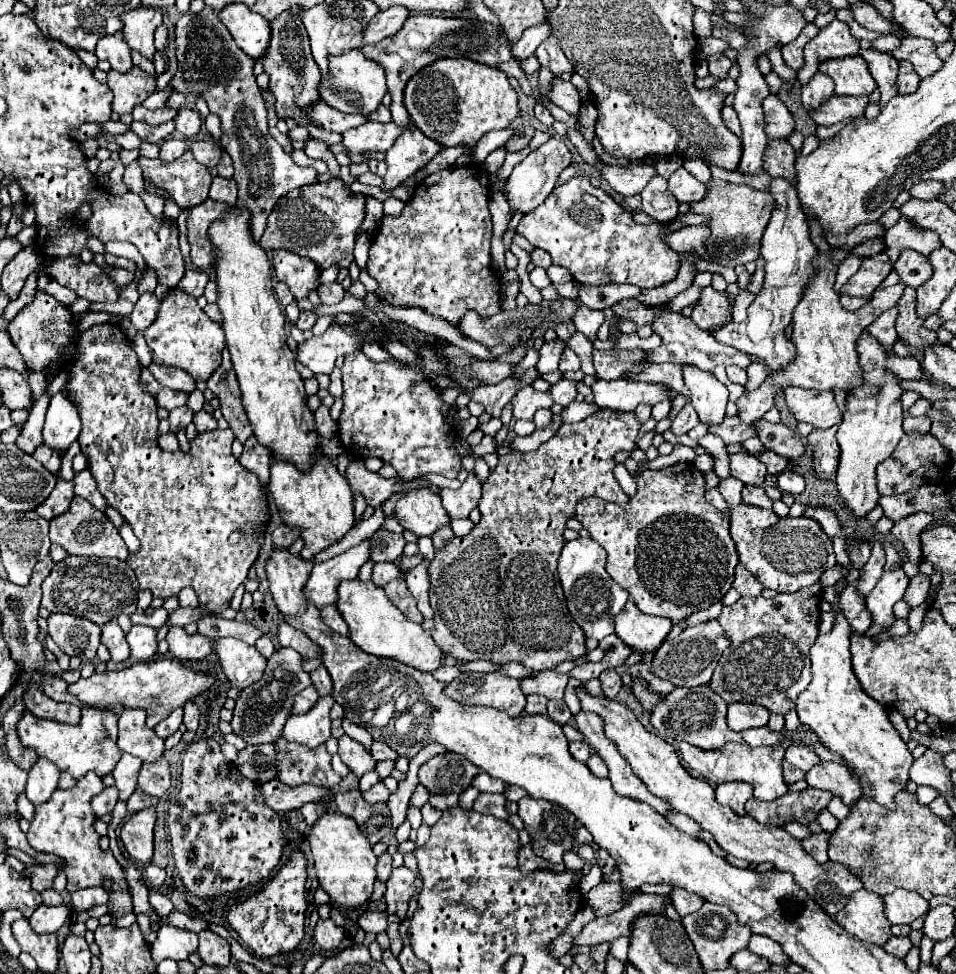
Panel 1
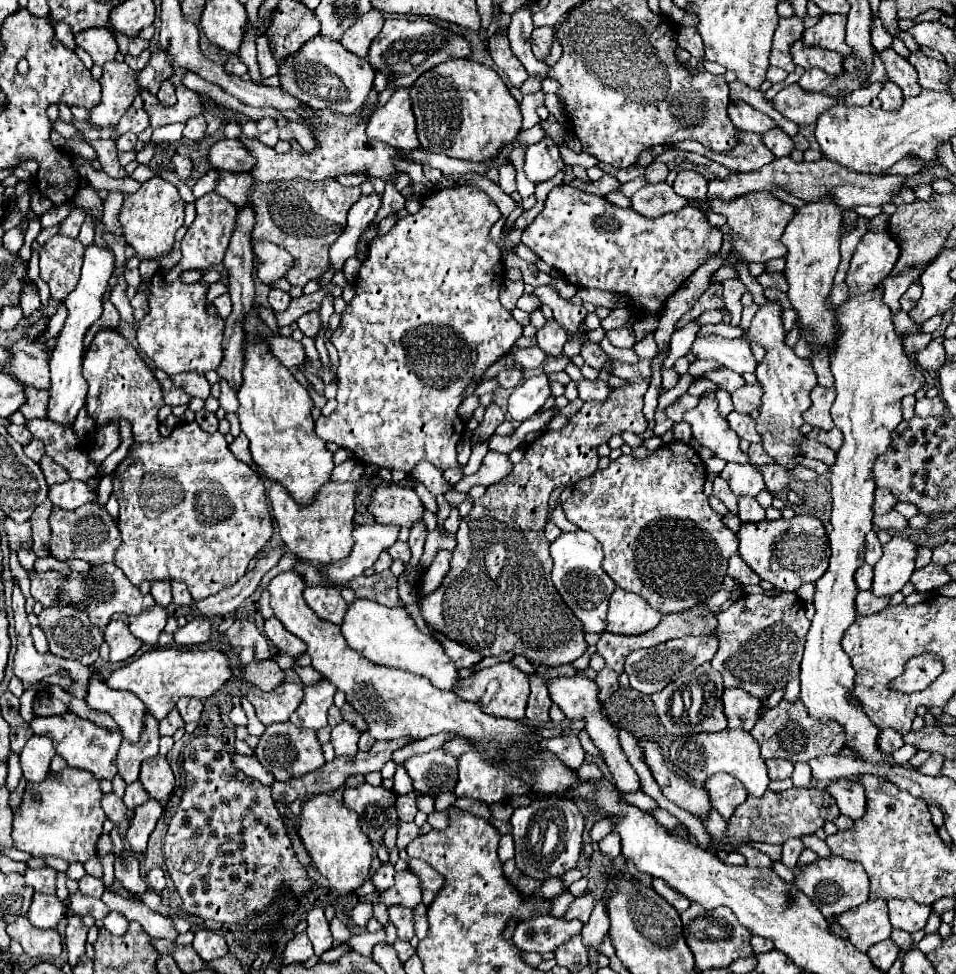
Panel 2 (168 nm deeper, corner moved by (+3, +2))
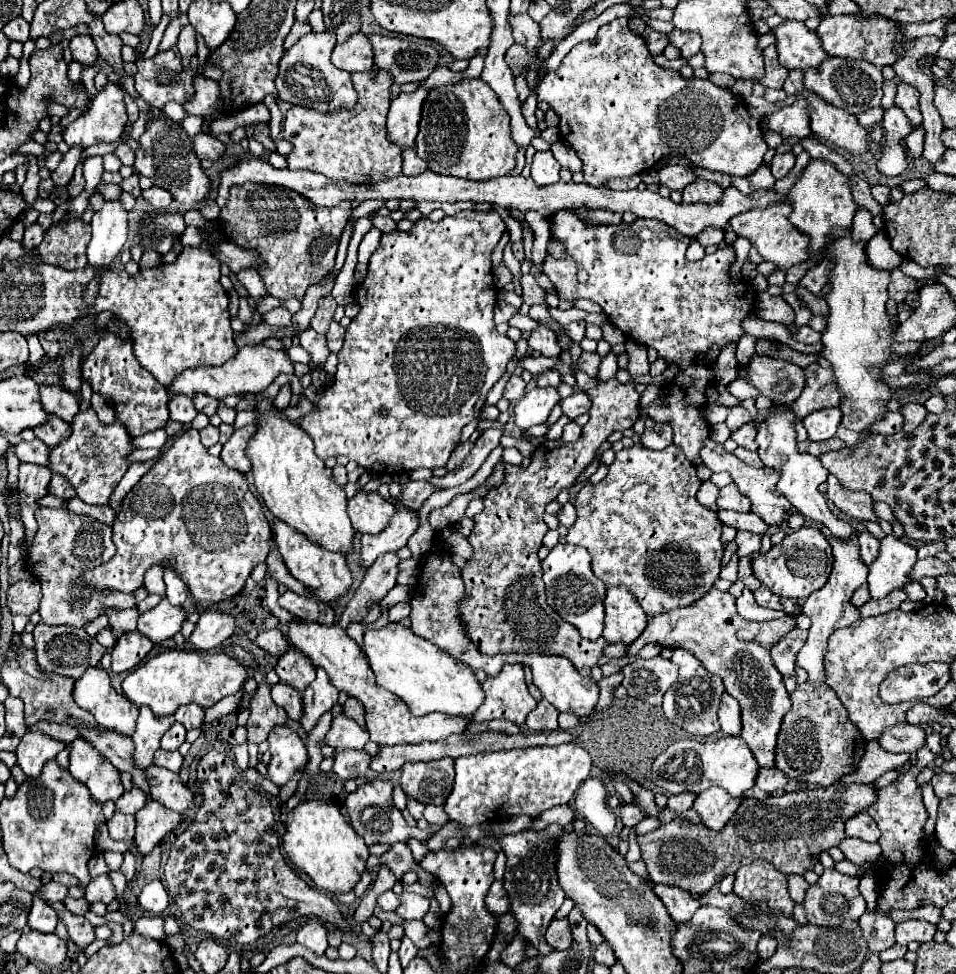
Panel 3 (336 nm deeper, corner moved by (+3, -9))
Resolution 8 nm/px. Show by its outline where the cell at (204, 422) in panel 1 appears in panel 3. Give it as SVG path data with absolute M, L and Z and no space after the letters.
M207 425L207 427L201 429L199 433L201 433L201 443L203 443L205 447L213 447L213 445L219 441L219 429L213 427L213 425Z

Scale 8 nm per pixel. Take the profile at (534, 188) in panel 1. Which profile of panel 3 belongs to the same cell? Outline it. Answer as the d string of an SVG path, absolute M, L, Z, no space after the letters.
M537 151L533 157L533 167L531 167L531 179L537 185L551 185L559 181L559 169L561 165L553 157L551 151Z

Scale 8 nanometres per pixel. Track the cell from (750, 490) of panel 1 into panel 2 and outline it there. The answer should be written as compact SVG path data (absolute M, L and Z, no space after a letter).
M739 496L739 520L741 520L741 524L761 522L761 520L765 520L765 510L757 504L755 498Z

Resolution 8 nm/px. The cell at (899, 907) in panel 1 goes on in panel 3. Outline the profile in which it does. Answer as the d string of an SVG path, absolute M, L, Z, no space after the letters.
M907 919L895 925L895 939L899 945L909 945L911 941L919 941L919 943L927 943L933 939L937 927L927 923L927 921L919 921L919 919Z

